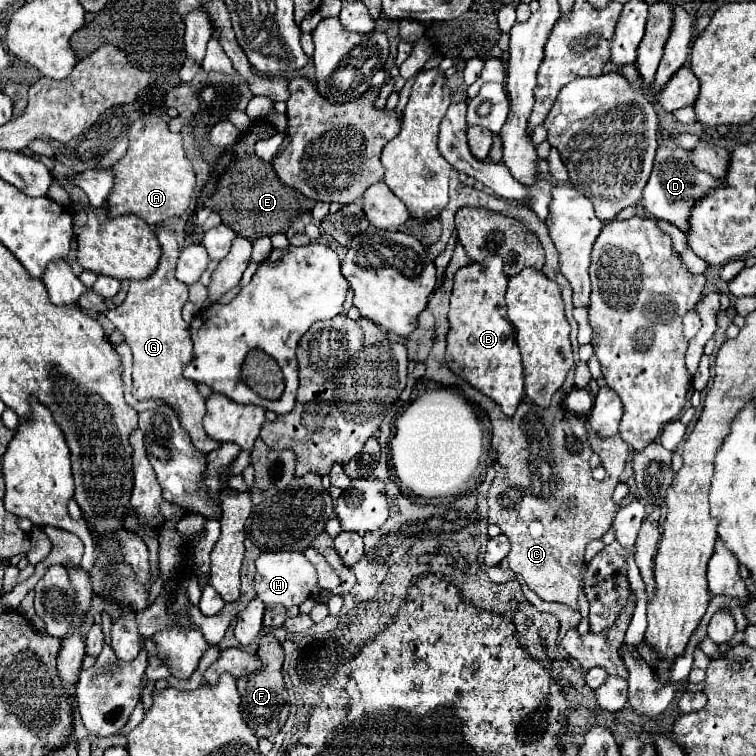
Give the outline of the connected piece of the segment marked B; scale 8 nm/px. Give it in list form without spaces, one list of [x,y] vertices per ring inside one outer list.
[[[487,256],[485,260],[471,262],[455,272],[455,284],[449,308],[451,328],[447,334],[447,364],[457,376],[461,376],[479,392],[495,400],[501,406],[501,410],[507,416],[511,416],[523,398],[523,366],[519,348],[515,344],[515,332],[505,312],[505,290],[507,290],[507,276],[503,272],[503,260],[499,256]]]

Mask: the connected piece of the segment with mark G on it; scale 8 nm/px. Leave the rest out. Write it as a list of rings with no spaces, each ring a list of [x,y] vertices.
[[[155,226],[155,234],[161,246],[161,258],[157,270],[153,272],[153,280],[133,280],[129,284],[129,292],[121,306],[113,310],[103,310],[103,314],[115,324],[115,328],[125,336],[133,352],[133,396],[137,400],[145,398],[161,398],[179,410],[181,426],[191,436],[193,444],[203,454],[209,454],[220,448],[221,442],[207,436],[203,430],[205,416],[205,398],[199,394],[197,384],[181,374],[183,364],[191,358],[191,334],[189,324],[183,320],[181,310],[187,300],[187,286],[175,278],[175,264],[179,256],[179,246],[175,240],[175,232],[165,226]]]

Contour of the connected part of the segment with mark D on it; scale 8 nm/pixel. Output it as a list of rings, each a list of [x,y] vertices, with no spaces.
[[[659,146],[655,164],[653,164],[653,172],[643,190],[641,202],[651,216],[667,220],[667,222],[675,224],[677,228],[681,228],[683,232],[687,232],[687,216],[689,216],[691,204],[695,204],[695,200],[699,196],[705,196],[705,192],[709,192],[711,188],[715,188],[719,184],[721,184],[721,180],[717,180],[705,172],[699,172],[697,168],[693,168],[689,164],[689,154],[685,148]]]

